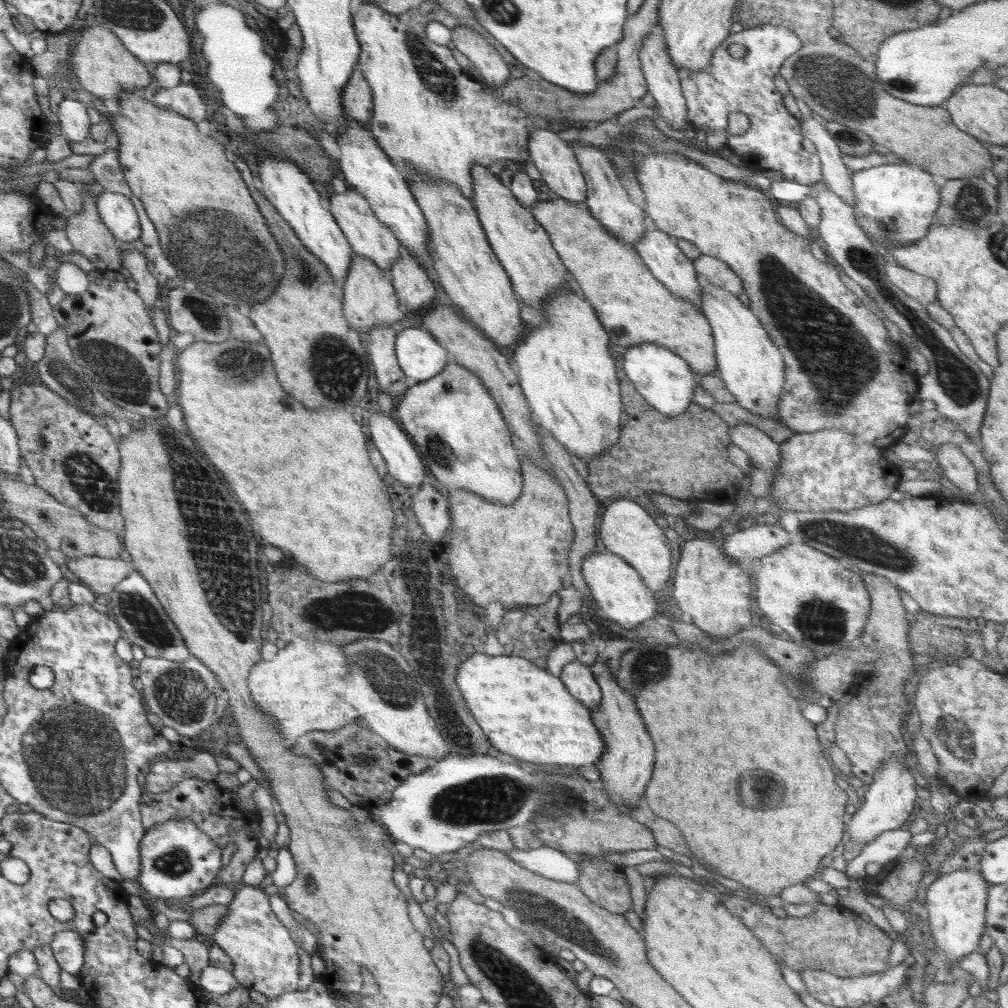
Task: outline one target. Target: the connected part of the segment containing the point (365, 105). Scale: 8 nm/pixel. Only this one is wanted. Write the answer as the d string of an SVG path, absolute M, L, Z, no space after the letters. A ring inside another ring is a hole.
M357 66L343 88L341 101L343 112L362 125L366 125L374 113L371 86Z

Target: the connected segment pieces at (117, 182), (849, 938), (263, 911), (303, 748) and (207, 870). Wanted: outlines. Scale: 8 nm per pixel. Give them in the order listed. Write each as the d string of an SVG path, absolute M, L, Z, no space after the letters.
M109 149L96 156L90 170L94 174L94 180L98 185L104 188L104 191L122 193L124 196L131 198L132 193L126 181L119 164L119 156L116 149Z
M726 892L722 900L728 912L763 942L777 962L795 971L820 969L839 977L859 977L884 972L891 967L888 956L894 940L874 923L862 920L859 914L845 907L835 907L828 915L822 908L804 918L778 918L768 907L747 901L739 893Z
M242 883L234 887L235 895L228 904L224 919L212 934L214 942L233 960L233 975L240 985L256 990L266 998L276 998L285 992L298 990L300 958L298 946L277 920L268 902L269 895L261 886Z
M356 723L332 731L307 732L291 742L289 749L297 755L307 756L317 764L316 768L322 774L322 782L326 787L340 792L352 805L367 810L388 804L394 789L408 776L434 766L434 762L428 758L408 756L390 748L372 729L362 728Z
M180 817L148 829L139 848L142 854L138 882L148 895L182 898L204 892L215 882L221 868L221 848L192 820Z

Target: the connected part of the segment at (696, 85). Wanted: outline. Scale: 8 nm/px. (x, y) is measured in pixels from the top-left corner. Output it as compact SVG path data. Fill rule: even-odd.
M766 22L750 26L750 29L725 38L713 52L711 65L703 71L687 74L681 81L681 92L687 106L687 118L695 129L704 127L717 133L726 130L730 112L748 116L751 125L746 133L727 134L727 144L743 162L750 162L752 171L780 171L784 179L818 187L822 184L821 161L817 154L810 154L802 147L800 120L788 113L782 101L783 94L774 85L774 76L779 73L782 63L802 45L802 39L784 25ZM730 44L743 44L748 49L747 55L732 57L727 51Z

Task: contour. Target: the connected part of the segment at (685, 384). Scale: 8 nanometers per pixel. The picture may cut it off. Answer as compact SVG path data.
M642 343L628 347L623 354L625 378L634 388L662 414L677 417L693 402L694 389L698 386L698 376L691 371L689 364L669 348L656 343Z

